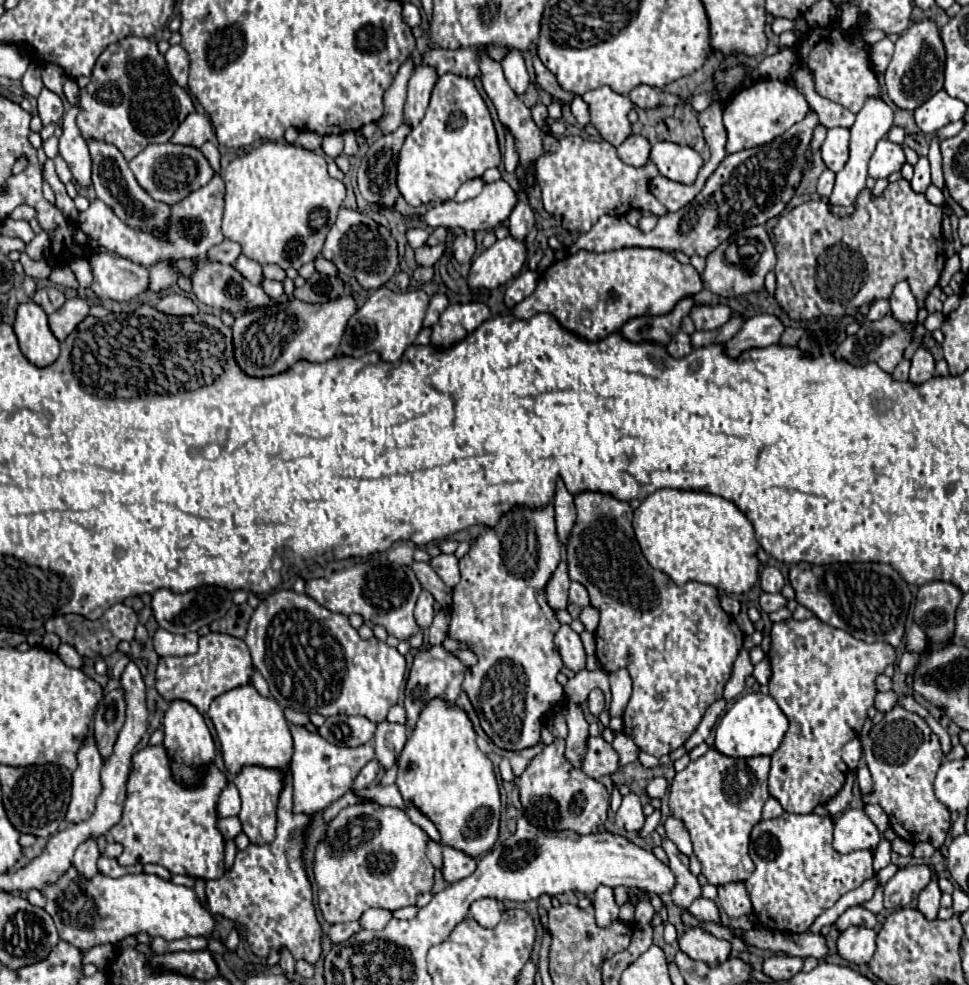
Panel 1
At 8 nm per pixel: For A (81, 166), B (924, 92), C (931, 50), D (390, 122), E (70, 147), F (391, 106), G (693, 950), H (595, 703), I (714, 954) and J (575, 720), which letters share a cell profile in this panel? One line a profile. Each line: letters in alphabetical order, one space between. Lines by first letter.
A E
B C
D F
G I
H
J

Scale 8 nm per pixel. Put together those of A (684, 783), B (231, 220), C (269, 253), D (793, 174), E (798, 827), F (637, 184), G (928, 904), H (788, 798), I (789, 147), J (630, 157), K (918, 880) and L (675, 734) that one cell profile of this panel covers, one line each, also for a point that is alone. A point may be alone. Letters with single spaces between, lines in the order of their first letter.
A
B C
D I
E
F
G
H
J
K
L

